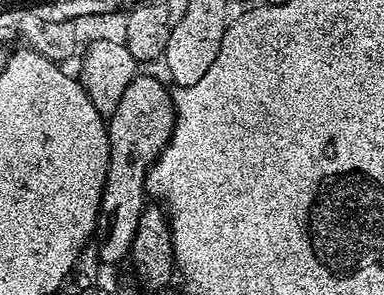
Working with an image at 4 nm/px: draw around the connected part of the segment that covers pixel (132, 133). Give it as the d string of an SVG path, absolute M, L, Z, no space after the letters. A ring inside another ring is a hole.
M139 73L121 96L116 111L109 116L107 136L111 142L111 160L107 166L107 180L103 186L103 196L99 206L98 230L103 231L103 240L98 240L99 257L104 264L119 263L131 254L133 239L141 221L141 213L145 206L145 192L147 190L147 171L151 164L159 158L159 154L167 147L171 134L175 129L175 100L172 92L155 75Z

